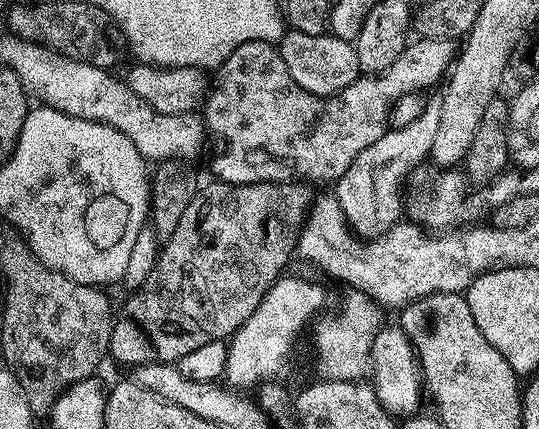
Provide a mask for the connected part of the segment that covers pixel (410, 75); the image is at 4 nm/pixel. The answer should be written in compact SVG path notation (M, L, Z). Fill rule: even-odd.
M419 39L407 42L405 49L400 53L400 57L396 57L396 61L392 61L392 65L388 65L388 69L383 71L375 71L373 73L362 73L356 81L352 81L352 85L348 85L343 91L338 91L334 95L313 95L304 89L300 89L300 85L296 85L296 81L292 81L292 77L288 73L288 65L284 65L284 57L278 52L277 46L273 43L265 43L264 41L248 41L244 45L240 45L240 49L236 49L232 54L217 64L215 75L212 75L212 86L209 88L206 102L204 104L204 122L207 132L211 136L214 135L218 139L222 139L218 143L218 152L214 155L210 167L214 170L213 178L219 183L293 183L295 181L309 181L314 183L330 183L337 181L348 169L348 165L352 165L352 161L356 161L356 157L360 157L360 153L364 153L364 149L368 149L368 145L373 145L375 141L380 141L380 137L384 137L388 130L388 116L390 107L396 101L400 101L400 97L404 97L408 93L426 93L429 92L439 80L439 83L447 76L451 70L452 64L456 59L456 47L449 39Z

